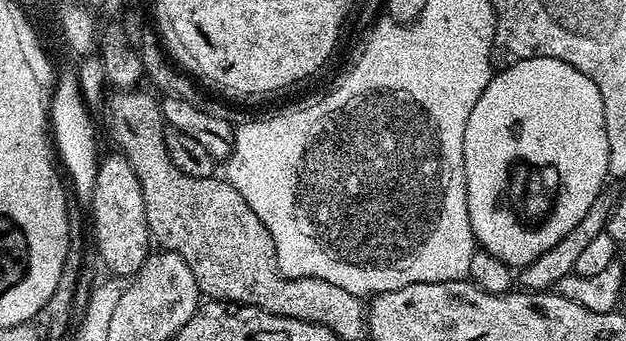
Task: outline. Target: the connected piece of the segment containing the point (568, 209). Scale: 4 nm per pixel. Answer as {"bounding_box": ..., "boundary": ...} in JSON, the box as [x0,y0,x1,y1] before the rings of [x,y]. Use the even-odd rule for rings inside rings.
{"bounding_box":[462,57,609,267],"boundary":[[[522,57],[511,62],[504,70],[497,72],[491,83],[482,91],[478,103],[474,103],[474,111],[470,111],[470,120],[466,122],[466,139],[462,139],[462,159],[464,160],[464,182],[466,183],[466,199],[470,211],[470,227],[476,236],[477,246],[483,252],[502,259],[508,266],[523,267],[538,259],[549,251],[560,239],[570,235],[574,227],[582,221],[590,205],[602,196],[600,189],[604,180],[609,180],[608,171],[608,136],[604,122],[602,95],[598,87],[582,71],[570,67],[570,63],[562,63],[562,59],[549,57]]]}

